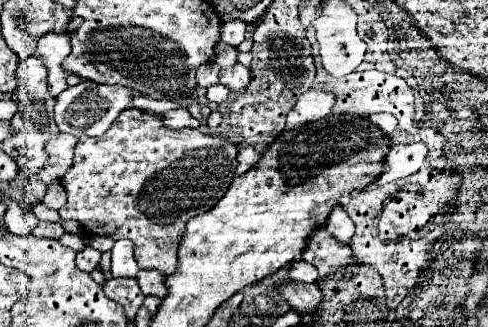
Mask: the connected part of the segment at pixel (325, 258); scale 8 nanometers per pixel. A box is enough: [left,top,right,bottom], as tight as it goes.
[301,227,357,277]

